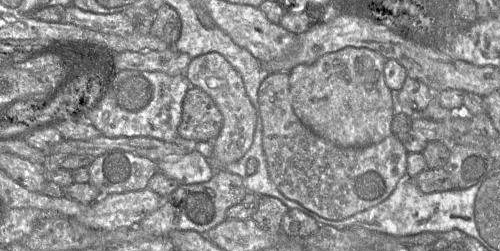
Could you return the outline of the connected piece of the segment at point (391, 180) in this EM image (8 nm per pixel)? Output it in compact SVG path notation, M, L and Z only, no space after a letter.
M289 72L269 74L259 87L258 100L271 180L285 197L319 216L339 221L376 206L407 177L408 152L394 135L369 146L343 148L305 126L291 104Z

